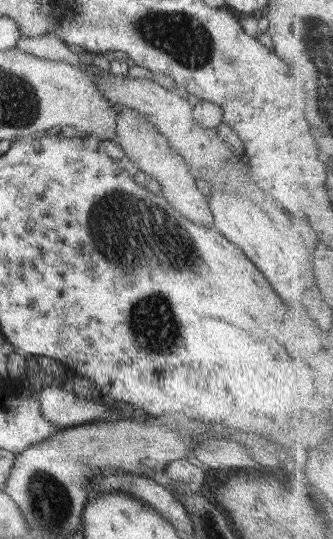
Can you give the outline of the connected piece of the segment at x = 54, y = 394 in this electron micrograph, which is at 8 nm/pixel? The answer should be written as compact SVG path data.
M57 386L39 391L37 402L43 420L47 420L55 428L65 429L87 425L115 415L115 412L107 411L105 405L79 399L71 393L65 393Z

